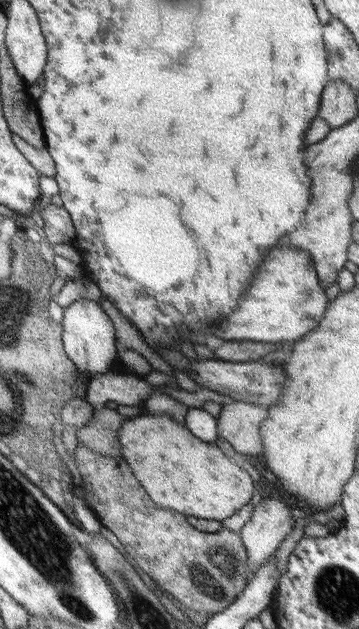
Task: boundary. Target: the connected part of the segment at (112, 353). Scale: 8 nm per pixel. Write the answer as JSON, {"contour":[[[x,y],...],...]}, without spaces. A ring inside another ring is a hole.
{"contour":[[[80,298],[80,300],[65,307],[63,310],[64,345],[66,345],[68,357],[76,364],[78,374],[86,376],[88,381],[90,381],[96,374],[112,373],[110,365],[114,363],[114,357],[116,357],[114,325],[112,325],[110,317],[102,311],[100,304],[88,298]]]}

